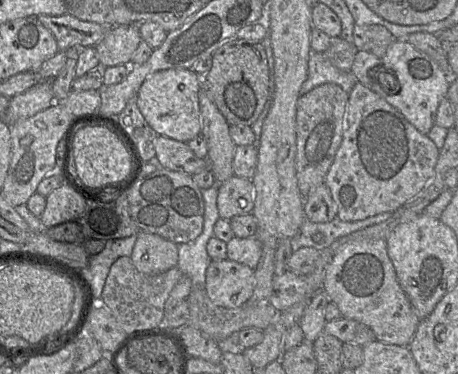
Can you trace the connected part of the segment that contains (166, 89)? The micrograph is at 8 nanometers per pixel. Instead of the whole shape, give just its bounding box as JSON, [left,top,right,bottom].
[137,68,202,143]

